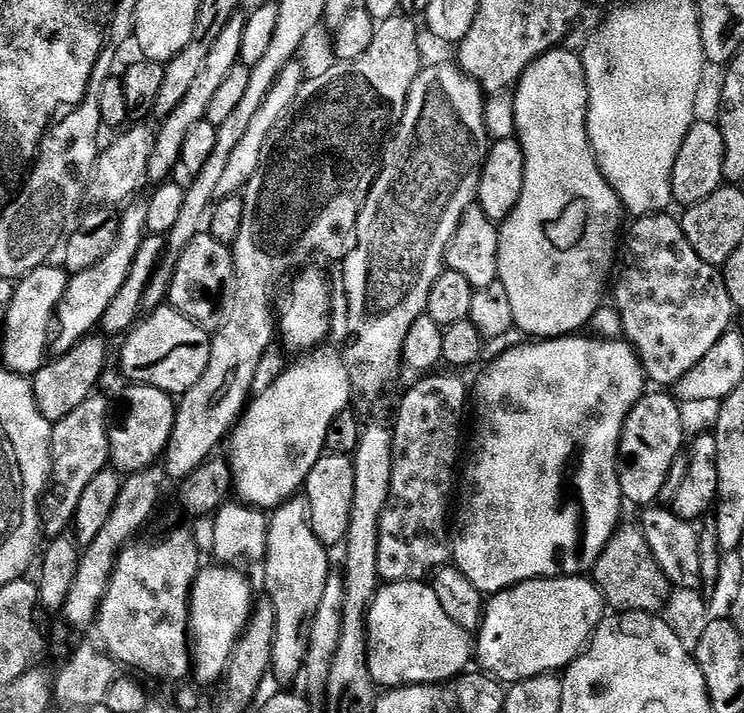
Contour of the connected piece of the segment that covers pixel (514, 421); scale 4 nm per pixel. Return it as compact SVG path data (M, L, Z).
M474 412L474 422L476 433L473 436L471 433L470 443L466 448L462 479L458 484L458 507L454 512L454 527L450 532L454 567L466 574L466 578L474 582L477 590L485 594L504 592L513 588L515 584L525 584L528 579L543 580L553 576L579 576L591 573L596 566L596 560L621 523L620 507L625 507L626 504L616 469L620 444L612 444L612 440L608 440L608 444L600 444L596 428L604 428L604 424L592 424L592 412Z

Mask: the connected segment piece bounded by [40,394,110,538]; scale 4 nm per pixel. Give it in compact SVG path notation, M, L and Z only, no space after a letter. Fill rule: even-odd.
M94 394L77 406L66 418L52 426L52 475L44 493L40 519L45 537L65 535L73 527L78 502L94 474L107 469L110 464L110 423L108 424L108 400Z

